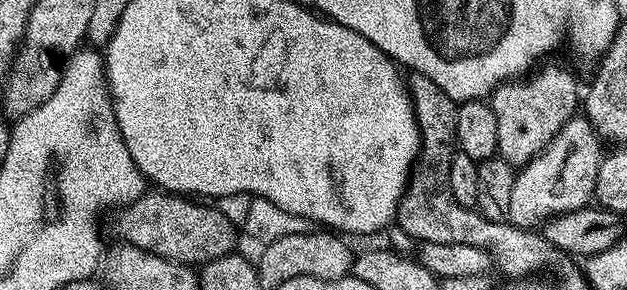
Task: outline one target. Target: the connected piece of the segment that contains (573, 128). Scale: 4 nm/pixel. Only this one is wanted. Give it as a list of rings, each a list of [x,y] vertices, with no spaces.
[[[584,116],[569,118],[564,124],[564,128],[560,128],[560,132],[556,132],[553,140],[535,158],[515,173],[507,210],[509,221],[515,226],[534,228],[556,214],[578,210],[581,206],[587,205],[594,198],[594,184],[598,179],[598,169],[603,157],[603,143],[589,120]]]

